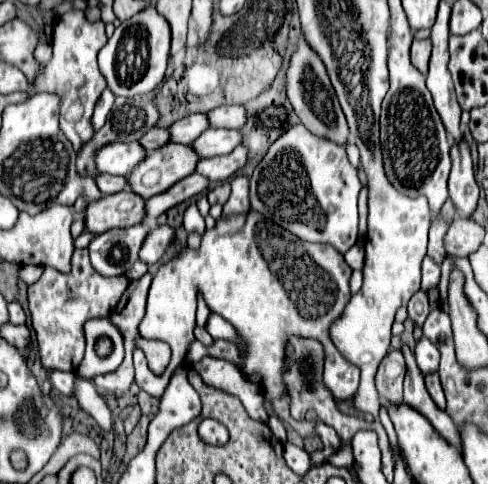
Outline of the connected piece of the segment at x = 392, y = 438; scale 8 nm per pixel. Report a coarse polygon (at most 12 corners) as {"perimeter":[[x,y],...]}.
{"perimeter":[[383,405],[379,418],[387,433],[389,441],[398,446],[394,426]]}

